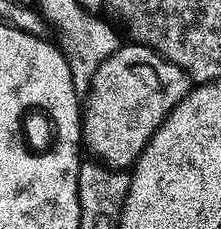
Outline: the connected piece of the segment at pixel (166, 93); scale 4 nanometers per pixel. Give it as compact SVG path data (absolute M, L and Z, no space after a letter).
M120 45L119 50L108 56L91 78L90 90L81 106L82 145L86 149L88 146L102 165L113 170L126 171L134 167L155 129L192 86L186 70L162 58L148 46Z

